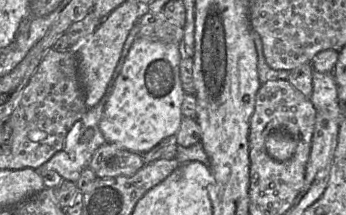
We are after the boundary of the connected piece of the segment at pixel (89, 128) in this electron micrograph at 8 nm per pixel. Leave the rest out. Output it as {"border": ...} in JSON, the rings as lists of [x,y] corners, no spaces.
{"border":[[[137,22],[133,26],[133,28],[131,29],[131,31],[129,32],[127,36],[127,39],[124,43],[119,61],[115,67],[113,76],[108,84],[108,87],[106,89],[104,96],[98,102],[98,104],[96,104],[92,108],[89,108],[86,111],[86,113],[82,116],[82,118],[79,119],[77,122],[75,122],[75,124],[72,126],[72,128],[70,129],[70,131],[68,132],[65,138],[63,149],[57,152],[55,155],[53,155],[45,164],[43,164],[37,170],[39,174],[40,174],[40,171],[54,170],[64,180],[68,180],[68,181],[76,183],[80,177],[81,172],[85,168],[89,167],[89,164],[90,164],[90,161],[92,159],[94,152],[97,149],[99,149],[101,146],[107,143],[102,132],[100,131],[99,123],[103,115],[105,104],[111,94],[115,81],[121,72],[125,59],[128,55],[128,52],[134,40],[138,37],[138,33],[139,33],[139,23]]]}

